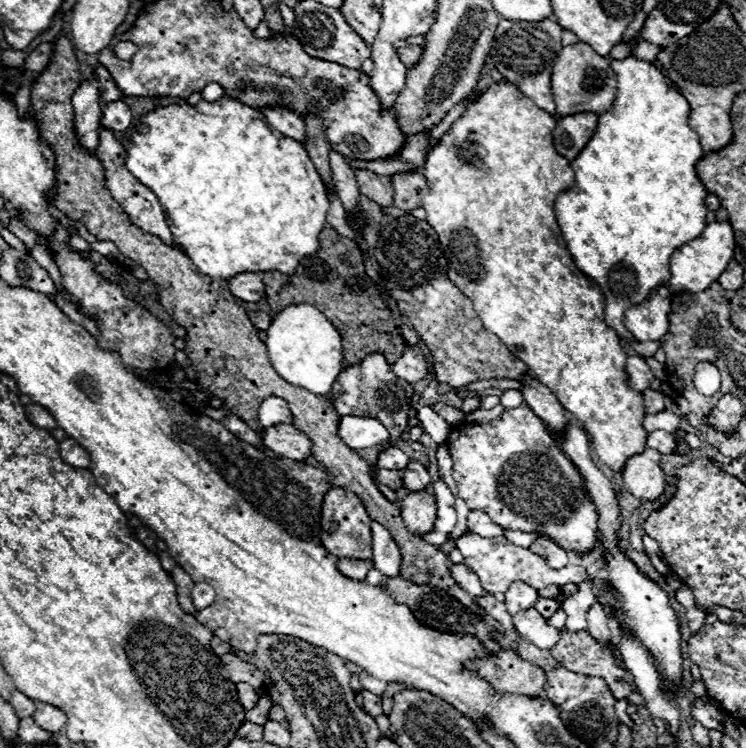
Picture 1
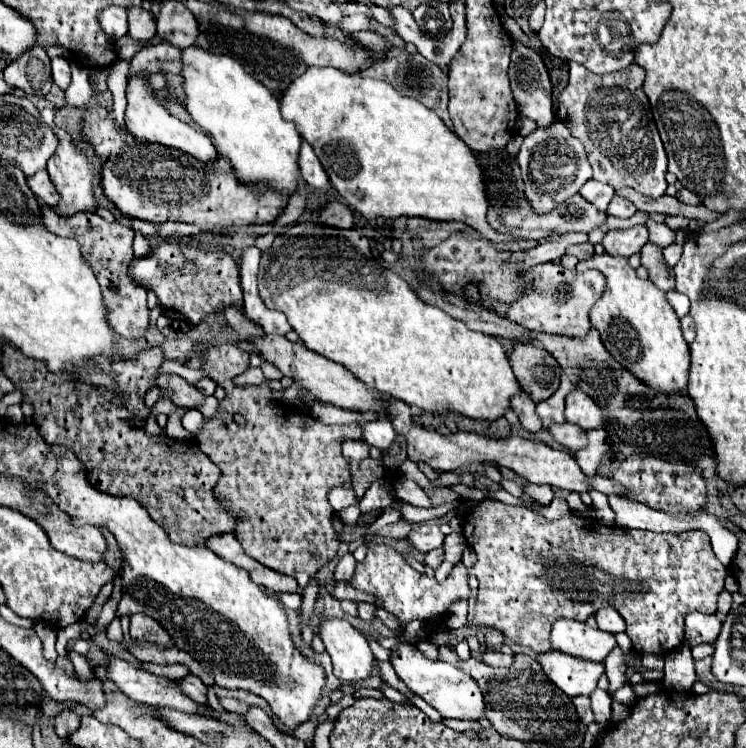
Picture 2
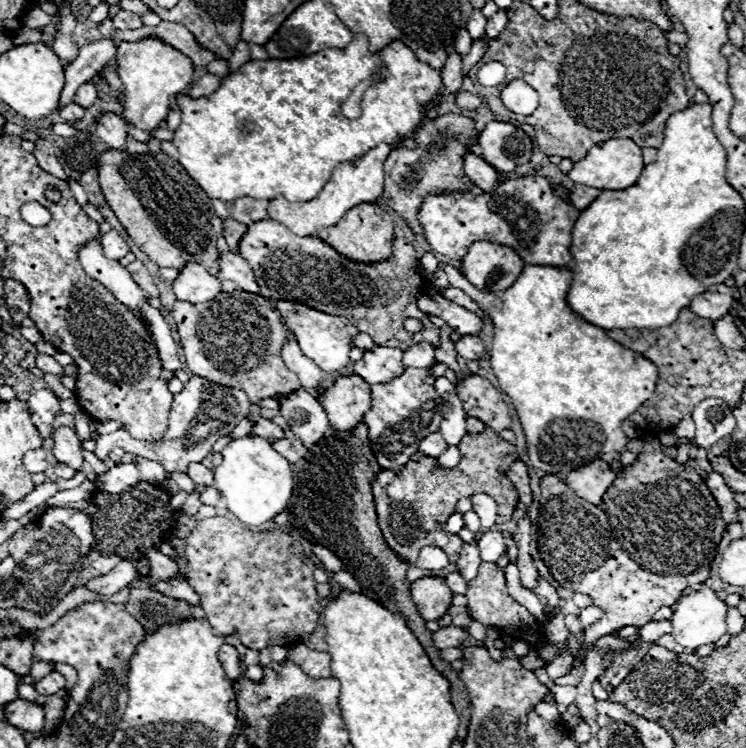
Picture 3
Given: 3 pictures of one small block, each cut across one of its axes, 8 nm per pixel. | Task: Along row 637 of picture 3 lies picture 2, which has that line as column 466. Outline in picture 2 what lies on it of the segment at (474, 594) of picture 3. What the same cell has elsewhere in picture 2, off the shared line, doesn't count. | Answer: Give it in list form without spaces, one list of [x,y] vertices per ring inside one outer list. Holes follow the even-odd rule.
[[[484,498],[476,504],[476,508],[472,512],[468,512],[462,520],[462,534],[468,542],[468,546],[476,552],[478,562],[470,568],[470,574],[478,578],[480,588],[478,588],[478,598],[476,598],[476,622],[480,622],[482,626],[492,626],[500,632],[504,632],[512,642],[518,642],[522,646],[530,646],[532,650],[540,652],[540,650],[550,650],[550,628],[556,620],[560,618],[570,618],[570,620],[580,620],[584,622],[588,616],[596,614],[600,608],[604,606],[612,606],[614,610],[620,612],[620,616],[626,620],[626,634],[632,640],[632,646],[638,654],[664,654],[670,652],[674,648],[678,648],[684,640],[684,616],[692,610],[698,612],[706,612],[706,614],[714,614],[716,612],[716,598],[718,594],[724,590],[724,578],[726,578],[726,568],[722,566],[720,560],[716,560],[712,546],[710,546],[710,538],[700,532],[700,530],[692,530],[692,532],[684,532],[684,534],[656,534],[656,532],[648,532],[648,530],[630,530],[630,528],[616,528],[614,524],[606,524],[602,520],[596,518],[586,518],[580,514],[564,514],[558,520],[546,520],[538,510],[528,508],[528,506],[508,506],[500,500],[494,498]]]

